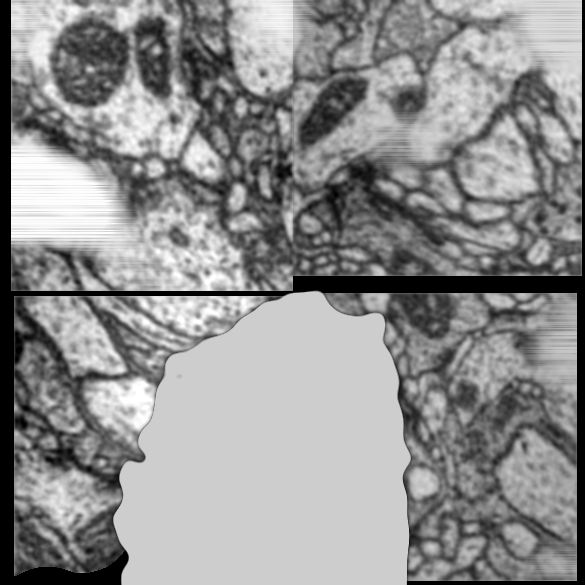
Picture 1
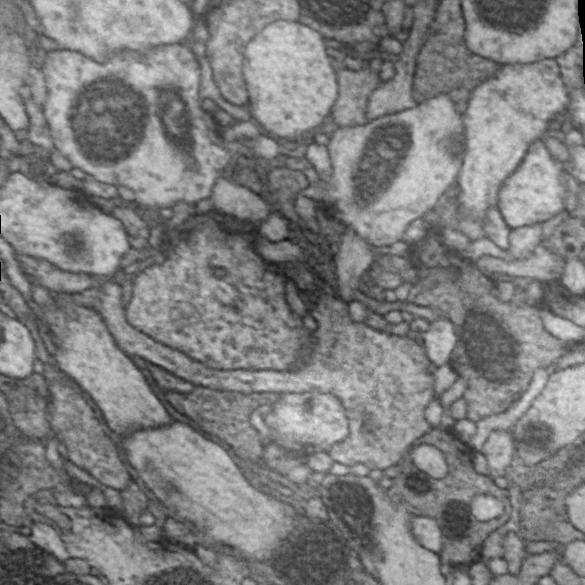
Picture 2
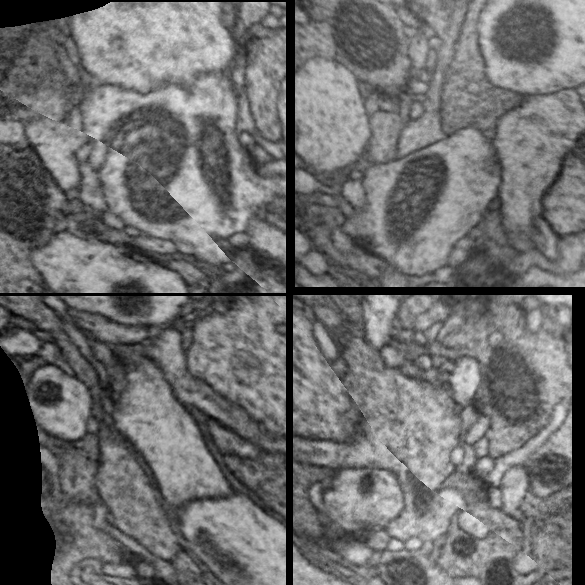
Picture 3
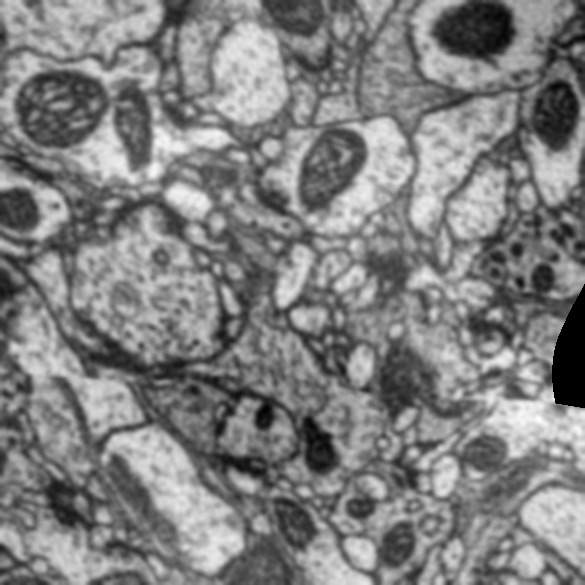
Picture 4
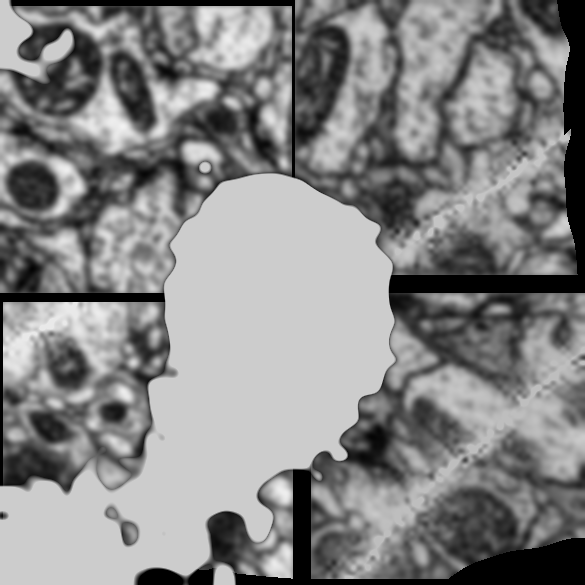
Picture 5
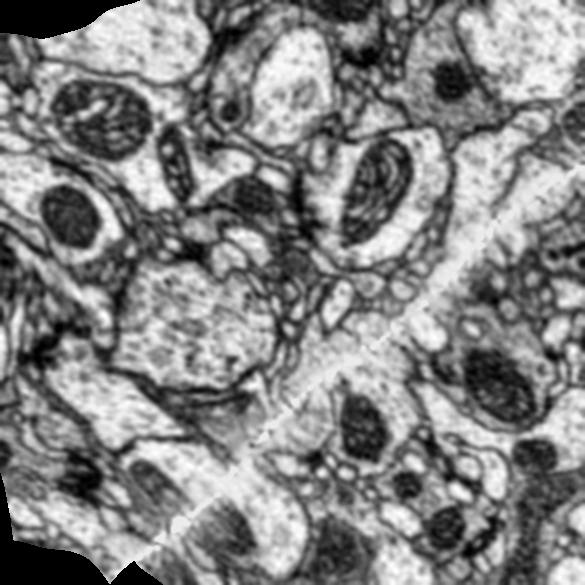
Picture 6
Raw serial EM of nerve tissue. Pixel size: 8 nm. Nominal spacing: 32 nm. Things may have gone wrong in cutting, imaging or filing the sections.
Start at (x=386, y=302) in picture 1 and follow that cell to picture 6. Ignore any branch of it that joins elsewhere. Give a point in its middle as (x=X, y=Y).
(x=429, y=334)

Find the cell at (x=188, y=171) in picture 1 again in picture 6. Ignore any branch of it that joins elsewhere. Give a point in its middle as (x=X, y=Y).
(x=254, y=244)

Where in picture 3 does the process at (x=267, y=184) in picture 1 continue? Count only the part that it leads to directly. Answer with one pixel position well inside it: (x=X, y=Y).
(x=344, y=241)

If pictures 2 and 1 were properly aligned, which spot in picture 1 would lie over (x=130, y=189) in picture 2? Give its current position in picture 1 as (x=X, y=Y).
(x=105, y=136)

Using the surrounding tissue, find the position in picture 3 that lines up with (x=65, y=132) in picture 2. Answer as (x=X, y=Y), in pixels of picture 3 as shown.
(x=121, y=190)

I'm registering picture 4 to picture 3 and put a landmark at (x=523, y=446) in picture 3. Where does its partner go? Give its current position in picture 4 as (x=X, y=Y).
(x=455, y=433)

